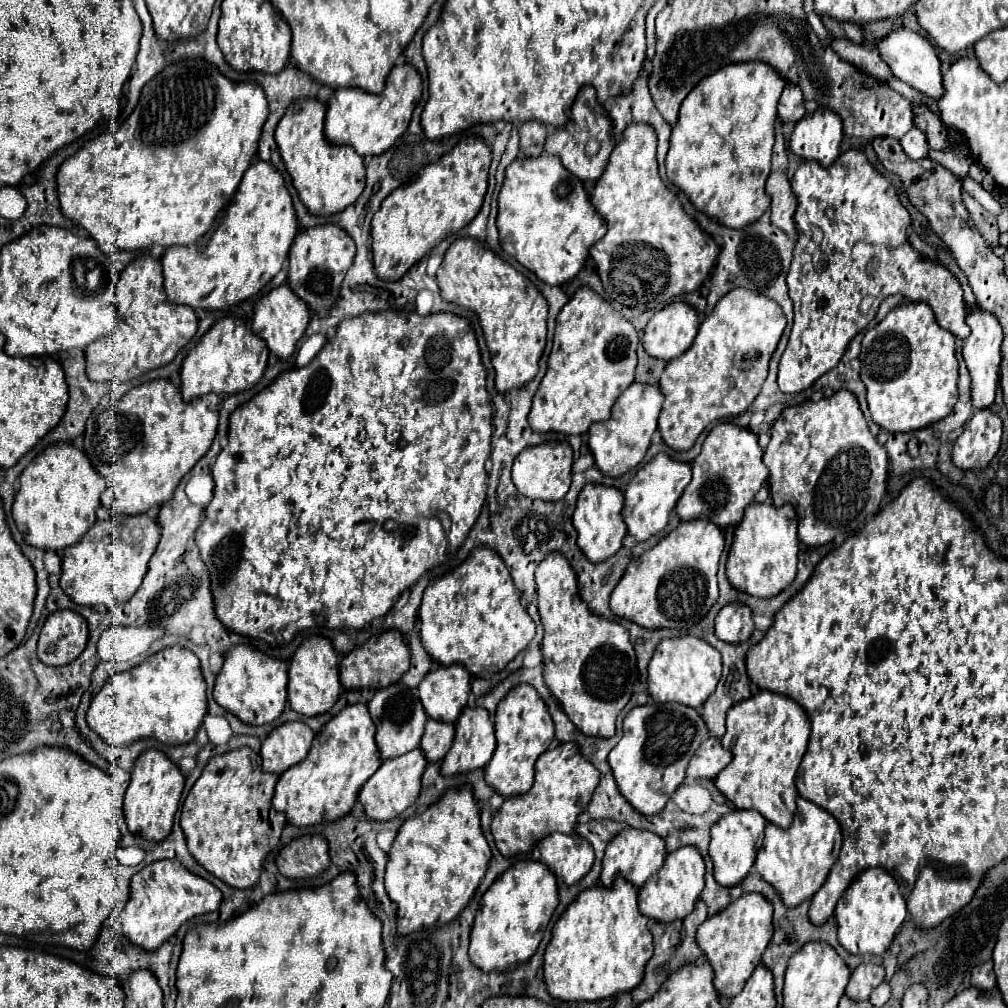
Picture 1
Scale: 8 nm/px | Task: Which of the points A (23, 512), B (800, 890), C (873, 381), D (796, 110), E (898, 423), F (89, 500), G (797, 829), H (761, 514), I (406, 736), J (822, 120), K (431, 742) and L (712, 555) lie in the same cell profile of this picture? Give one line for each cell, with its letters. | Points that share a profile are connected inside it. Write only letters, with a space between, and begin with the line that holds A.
A F
B G
C E
D
H
I
J
K
L

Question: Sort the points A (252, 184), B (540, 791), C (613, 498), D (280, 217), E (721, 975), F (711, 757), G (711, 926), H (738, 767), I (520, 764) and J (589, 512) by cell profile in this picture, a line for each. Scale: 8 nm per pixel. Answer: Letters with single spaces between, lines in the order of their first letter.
A D
B
C J
E G
F
H
I

